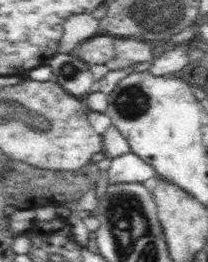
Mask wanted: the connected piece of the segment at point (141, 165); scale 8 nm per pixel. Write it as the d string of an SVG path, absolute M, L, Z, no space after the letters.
M128 151L128 153L122 153L118 157L111 158L109 176L110 184L118 184L119 182L142 183L147 179L157 177L157 174L144 159L132 151Z

